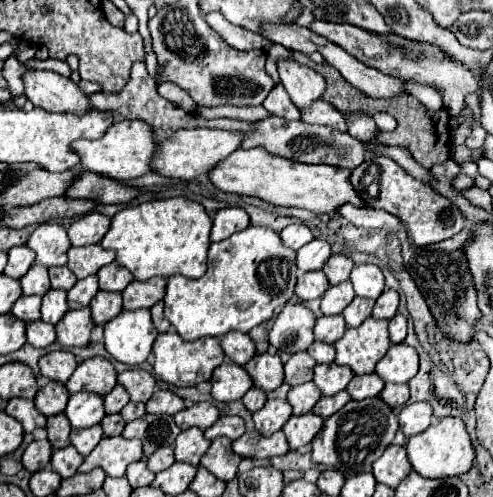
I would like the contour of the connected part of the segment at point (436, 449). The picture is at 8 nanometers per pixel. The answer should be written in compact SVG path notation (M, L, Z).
M441 418L421 434L415 434L407 440L407 456L413 470L423 478L449 478L469 472L475 460L475 448L461 418Z

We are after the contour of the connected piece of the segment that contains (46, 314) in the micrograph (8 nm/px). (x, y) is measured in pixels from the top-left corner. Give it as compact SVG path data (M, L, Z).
M49 290L43 296L43 306L41 306L41 320L49 324L57 324L65 312L69 310L67 306L67 292L65 290Z

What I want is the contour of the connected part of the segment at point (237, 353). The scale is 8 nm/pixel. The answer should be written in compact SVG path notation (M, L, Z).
M243 332L225 334L221 338L221 346L223 346L225 356L239 366L247 364L255 356L255 342L251 340L249 334L243 334Z

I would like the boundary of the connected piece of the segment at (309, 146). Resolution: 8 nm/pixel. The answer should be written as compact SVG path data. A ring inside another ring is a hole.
M269 116L265 120L253 122L251 128L253 128L253 136L245 136L245 140L241 142L241 148L265 146L271 154L279 154L289 160L297 160L305 164L327 164L327 166L345 168L345 170L353 170L365 160L365 148L357 138L353 138L349 132L339 132L329 126L313 126L301 120L289 122L277 116Z

